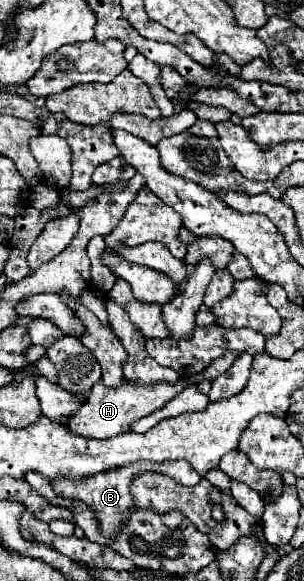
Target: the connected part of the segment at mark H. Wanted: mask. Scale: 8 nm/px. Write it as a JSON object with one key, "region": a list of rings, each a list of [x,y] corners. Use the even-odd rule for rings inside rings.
{"region":[[[227,352],[223,358],[213,360],[213,362],[207,366],[205,372],[195,374],[195,376],[191,376],[191,378],[181,378],[175,386],[161,382],[161,384],[155,384],[155,386],[151,386],[151,388],[143,388],[143,386],[131,386],[129,382],[125,382],[125,384],[119,386],[119,388],[107,388],[107,386],[103,386],[101,382],[97,382],[97,384],[93,386],[87,402],[69,418],[67,428],[69,428],[73,434],[83,436],[83,438],[113,438],[113,436],[125,434],[125,432],[131,430],[133,422],[137,422],[139,418],[151,414],[153,410],[159,410],[159,408],[165,406],[173,396],[177,396],[187,382],[195,382],[195,384],[197,384],[197,382],[201,382],[201,380],[205,380],[205,378],[207,378],[207,380],[215,380],[219,374],[223,374],[223,372],[233,364],[233,360],[235,360],[237,356],[239,356],[237,352]]]}

